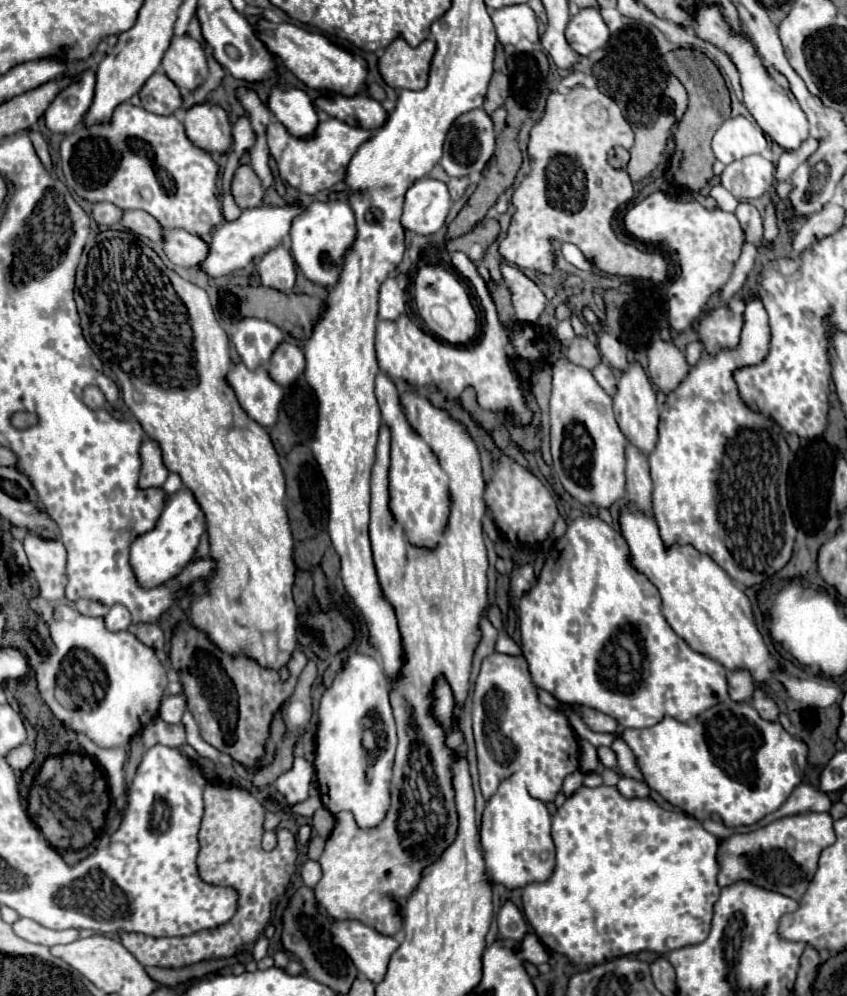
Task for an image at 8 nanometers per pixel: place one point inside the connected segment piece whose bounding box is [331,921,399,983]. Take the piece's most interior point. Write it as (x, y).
(370, 951)

